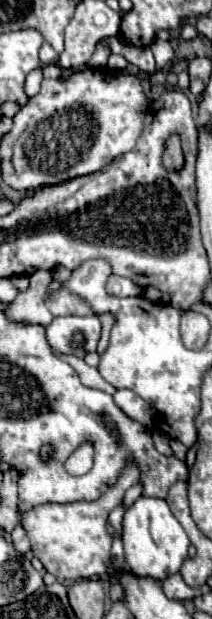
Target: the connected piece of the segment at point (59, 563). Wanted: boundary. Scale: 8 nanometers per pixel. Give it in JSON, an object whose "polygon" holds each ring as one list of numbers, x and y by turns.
{"polygon":[[128,465,118,477,118,483,96,501,74,501,66,505,50,503,38,505,28,511,20,511,20,525,28,533,32,553,42,561,48,573,56,575,64,583,64,579,68,581,90,579,94,575,104,575,108,571,112,547,112,535,108,533,106,527,108,515,114,507,122,503,126,489,130,489,134,483,138,483,138,467]]}

